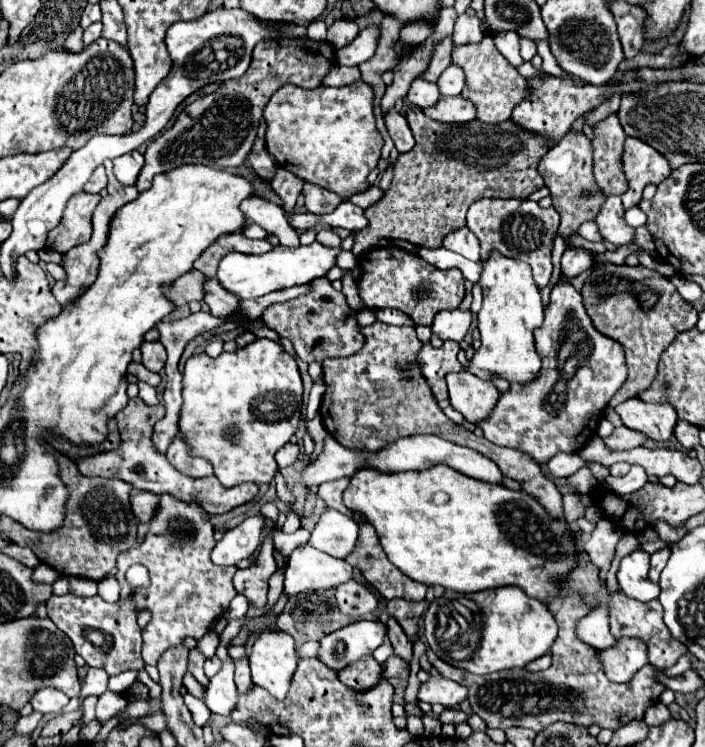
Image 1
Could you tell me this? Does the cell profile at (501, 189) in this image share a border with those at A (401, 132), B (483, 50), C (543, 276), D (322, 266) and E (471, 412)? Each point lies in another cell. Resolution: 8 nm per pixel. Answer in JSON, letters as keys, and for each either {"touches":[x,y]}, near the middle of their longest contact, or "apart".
{"A":{"touches":[412,135]},"B":{"touches":[492,123]},"C":{"touches":[491,197]},"D":{"touches":[353,241]},"E":"apart"}

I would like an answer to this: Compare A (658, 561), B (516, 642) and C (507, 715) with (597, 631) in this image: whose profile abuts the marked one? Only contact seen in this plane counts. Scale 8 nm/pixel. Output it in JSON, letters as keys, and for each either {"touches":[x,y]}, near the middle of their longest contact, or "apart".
{"A":"apart","B":"apart","C":{"touches":[579,637]}}

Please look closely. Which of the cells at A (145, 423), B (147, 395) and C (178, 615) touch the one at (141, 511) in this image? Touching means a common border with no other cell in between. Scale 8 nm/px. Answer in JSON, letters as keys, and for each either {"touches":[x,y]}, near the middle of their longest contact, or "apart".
{"A":{"touches":[147,492]},"B":"apart","C":{"touches":[157,510]}}

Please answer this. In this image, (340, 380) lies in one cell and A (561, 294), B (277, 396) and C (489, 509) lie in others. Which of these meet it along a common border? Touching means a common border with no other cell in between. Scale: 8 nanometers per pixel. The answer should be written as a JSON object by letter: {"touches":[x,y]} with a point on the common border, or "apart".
{"A":{"touches":[514,448]},"B":"apart","C":{"touches":[543,506]}}

